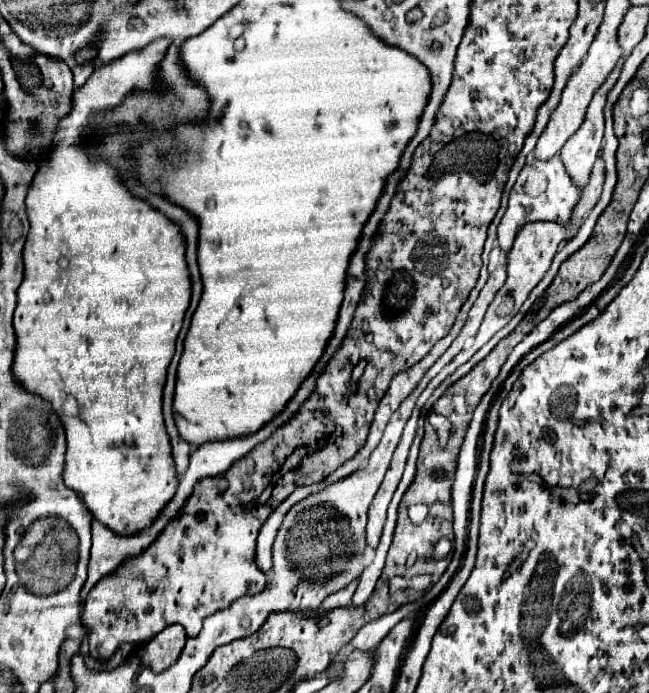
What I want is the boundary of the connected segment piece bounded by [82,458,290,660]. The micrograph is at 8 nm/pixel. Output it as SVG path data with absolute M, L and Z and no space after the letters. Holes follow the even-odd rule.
M244 458L236 462L224 476L206 478L198 482L182 514L164 528L164 532L144 554L126 560L114 574L104 576L90 590L90 594L86 596L82 622L90 630L88 644L90 644L92 658L108 660L122 642L144 646L144 642L150 642L150 638L154 638L170 624L182 624L186 628L186 634L194 638L202 630L204 618L208 618L216 610L224 610L234 600L246 594L258 594L264 590L266 574L254 562L256 538L262 524L290 492L284 490L282 486L270 488L272 484L262 482L262 476L264 474L258 474L258 470L254 470L250 462L246 464ZM268 488L270 488L270 496L262 498L262 494Z

